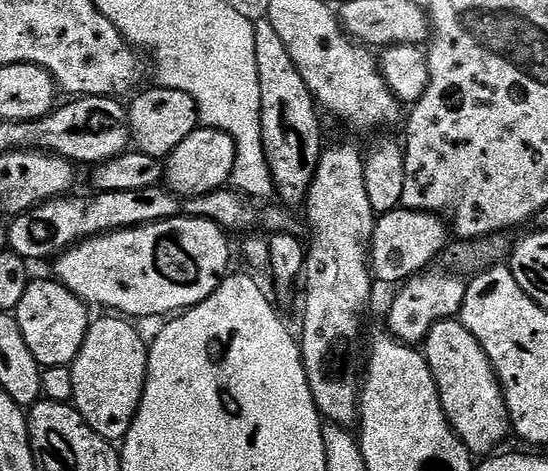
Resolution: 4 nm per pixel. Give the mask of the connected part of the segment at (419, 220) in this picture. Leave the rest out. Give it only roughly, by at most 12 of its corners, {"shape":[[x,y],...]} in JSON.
{"shape":[[396,208],[376,219],[369,269],[404,284],[450,245],[440,213]]}

